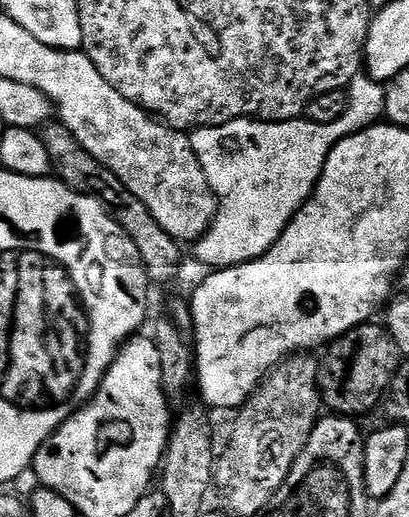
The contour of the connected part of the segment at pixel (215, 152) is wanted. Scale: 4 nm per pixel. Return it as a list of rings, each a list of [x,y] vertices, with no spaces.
[[[360,75],[345,86],[345,92],[346,105],[344,113],[339,117],[339,125],[318,125],[308,119],[294,121],[244,119],[230,121],[224,125],[210,125],[208,129],[197,129],[190,134],[195,157],[201,163],[201,171],[205,173],[205,179],[215,192],[215,200],[219,203],[219,211],[215,214],[207,234],[193,245],[196,259],[201,264],[208,265],[206,267],[208,270],[244,265],[268,253],[273,243],[277,243],[279,236],[287,230],[287,225],[295,218],[299,208],[310,199],[315,184],[319,182],[325,159],[340,138],[360,133],[362,129],[376,124],[384,116],[385,89],[380,82]]]

